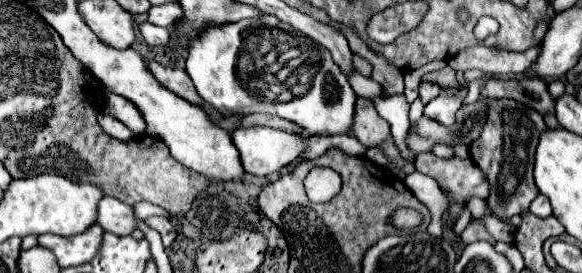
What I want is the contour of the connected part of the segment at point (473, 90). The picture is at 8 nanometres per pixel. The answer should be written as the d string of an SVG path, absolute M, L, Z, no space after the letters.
M483 76L479 80L473 80L467 84L467 94L463 98L463 104L471 104L471 102L477 102L479 100L479 88L481 88L481 82L489 80L489 76Z

